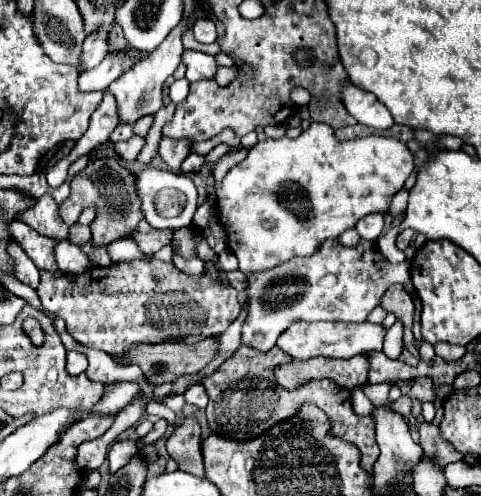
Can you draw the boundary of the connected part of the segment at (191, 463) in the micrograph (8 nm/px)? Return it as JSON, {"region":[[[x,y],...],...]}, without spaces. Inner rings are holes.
{"region":[[[194,417],[182,419],[176,425],[174,435],[166,443],[170,457],[178,463],[178,467],[196,477],[204,477],[204,457],[202,457],[202,439],[200,425]]]}

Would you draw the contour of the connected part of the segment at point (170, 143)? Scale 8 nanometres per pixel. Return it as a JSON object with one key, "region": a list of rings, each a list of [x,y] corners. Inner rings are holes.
{"region":[[[162,139],[160,141],[160,157],[168,163],[168,167],[174,173],[180,171],[180,163],[182,163],[182,159],[186,159],[188,151],[190,151],[190,141],[188,139],[180,139],[180,141]]]}

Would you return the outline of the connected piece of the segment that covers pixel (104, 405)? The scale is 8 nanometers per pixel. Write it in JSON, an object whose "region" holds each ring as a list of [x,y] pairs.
{"region":[[[120,381],[108,395],[104,395],[94,407],[92,411],[98,411],[98,413],[116,413],[120,409],[124,409],[134,395],[140,393],[140,387],[136,383],[126,383],[126,381]]]}

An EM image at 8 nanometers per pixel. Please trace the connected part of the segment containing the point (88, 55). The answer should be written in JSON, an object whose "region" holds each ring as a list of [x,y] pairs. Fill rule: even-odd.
{"region":[[[102,27],[102,31],[96,31],[94,35],[88,35],[84,39],[82,45],[82,55],[80,55],[80,67],[84,71],[94,69],[106,55],[108,55],[108,47],[106,47],[106,27]]]}

